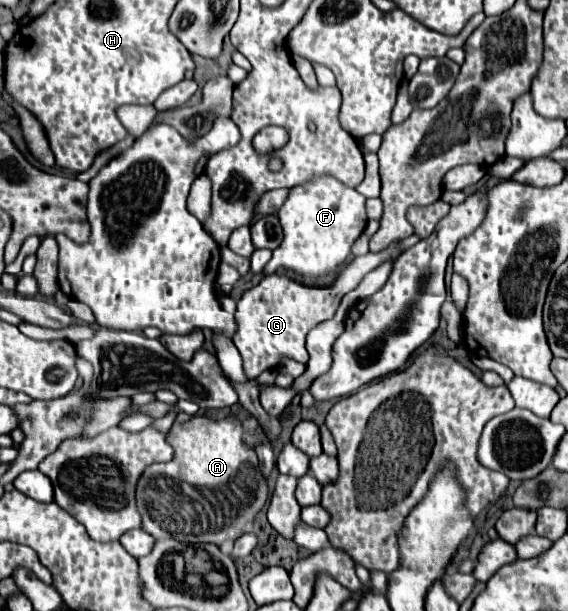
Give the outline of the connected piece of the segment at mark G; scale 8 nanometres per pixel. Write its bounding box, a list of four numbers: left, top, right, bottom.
[236,241,400,379]

